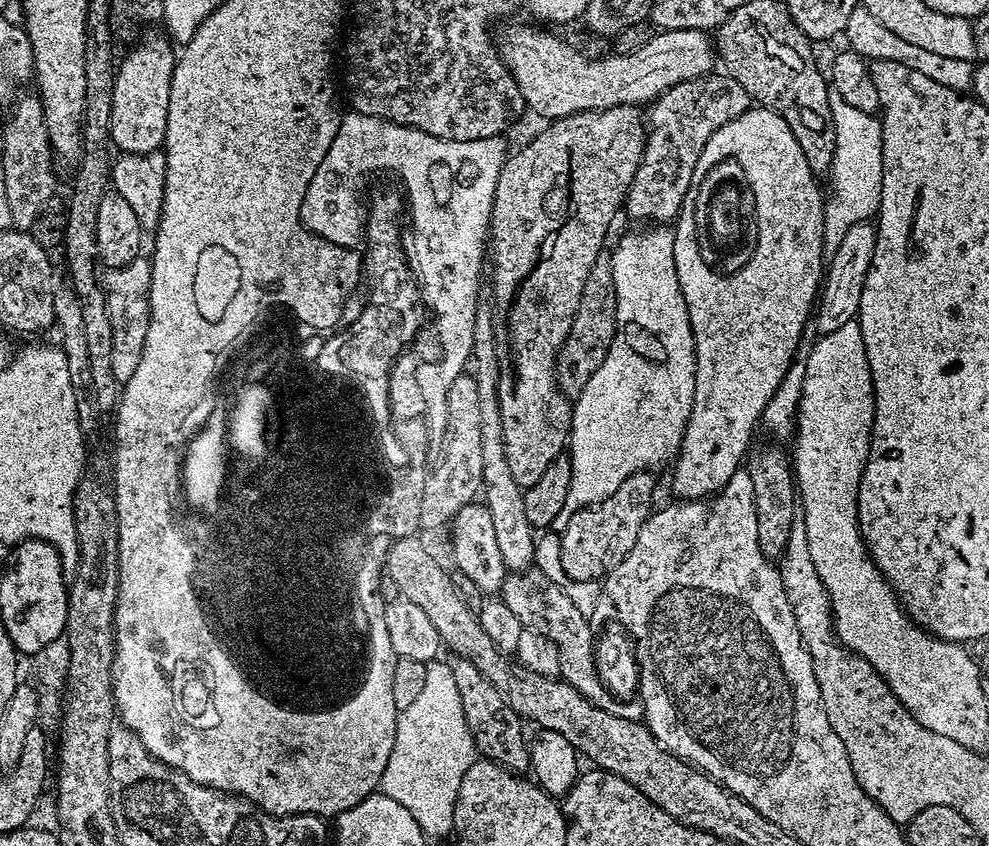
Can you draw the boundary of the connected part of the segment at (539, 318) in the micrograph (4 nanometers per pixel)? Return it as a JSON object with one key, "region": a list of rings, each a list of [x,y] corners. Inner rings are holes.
{"region":[[[635,104],[603,108],[597,112],[575,112],[560,120],[560,128],[576,128],[576,132],[572,132],[572,140],[576,140],[576,144],[572,144],[572,200],[576,200],[576,212],[572,212],[568,228],[560,232],[560,240],[556,240],[552,256],[548,256],[548,260],[544,260],[544,264],[532,272],[532,280],[524,284],[524,292],[520,292],[520,300],[516,300],[516,312],[512,312],[512,332],[516,332],[516,364],[520,364],[520,380],[516,380],[516,388],[512,388],[512,400],[508,400],[508,404],[500,409],[506,462],[509,463],[514,482],[518,482],[523,489],[534,486],[534,482],[542,478],[546,466],[550,466],[550,462],[554,462],[554,458],[561,456],[569,447],[572,404],[556,385],[556,359],[570,334],[570,326],[586,286],[586,274],[590,274],[590,266],[594,266],[596,259],[605,251],[604,239],[612,228],[612,219],[628,199],[628,191],[644,153],[646,135],[641,109]]]}

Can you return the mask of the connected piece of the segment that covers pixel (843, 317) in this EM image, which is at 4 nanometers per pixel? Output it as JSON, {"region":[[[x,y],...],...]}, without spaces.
{"region":[[[863,220],[846,230],[838,250],[834,250],[834,254],[827,257],[820,295],[814,305],[814,328],[816,324],[820,336],[830,334],[830,330],[838,330],[841,326],[846,326],[846,322],[859,317],[862,286],[866,282],[866,270],[870,270],[870,258],[874,258],[875,241],[875,223]]]}

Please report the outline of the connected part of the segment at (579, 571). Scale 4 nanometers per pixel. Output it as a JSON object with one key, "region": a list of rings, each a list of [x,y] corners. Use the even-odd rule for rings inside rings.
{"region":[[[651,471],[635,472],[627,476],[614,494],[594,505],[586,505],[563,521],[564,532],[559,533],[562,550],[562,570],[571,580],[603,581],[630,554],[634,542],[638,542],[638,530],[654,511],[652,495],[656,492],[656,480]]]}

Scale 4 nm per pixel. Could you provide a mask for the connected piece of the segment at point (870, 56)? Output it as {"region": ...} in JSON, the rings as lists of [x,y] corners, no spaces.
{"region":[[[862,6],[856,7],[854,14],[850,14],[850,22],[846,29],[848,36],[847,47],[863,56],[868,62],[874,60],[889,60],[890,62],[902,62],[902,66],[910,66],[910,70],[918,70],[926,74],[926,78],[933,82],[939,82],[941,86],[950,86],[950,90],[967,93],[972,86],[973,61],[959,60],[958,58],[945,58],[942,54],[934,54],[930,50],[922,50],[918,46],[910,46],[910,42],[902,42],[898,34],[890,34],[870,10]]]}

